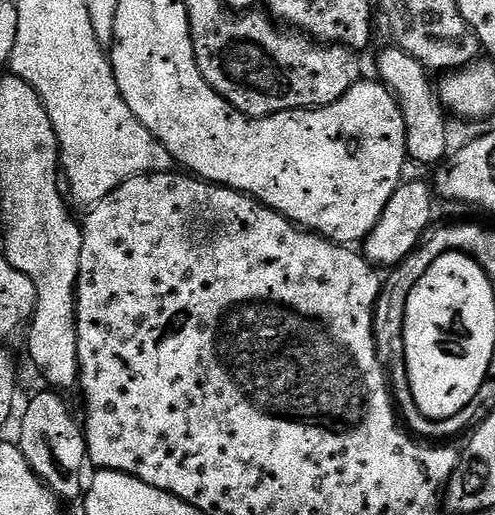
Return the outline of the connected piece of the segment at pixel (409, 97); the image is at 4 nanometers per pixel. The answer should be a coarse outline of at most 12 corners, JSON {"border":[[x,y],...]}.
{"border":[[396,45],[377,59],[405,118],[405,153],[446,162],[447,112],[431,72]]}

